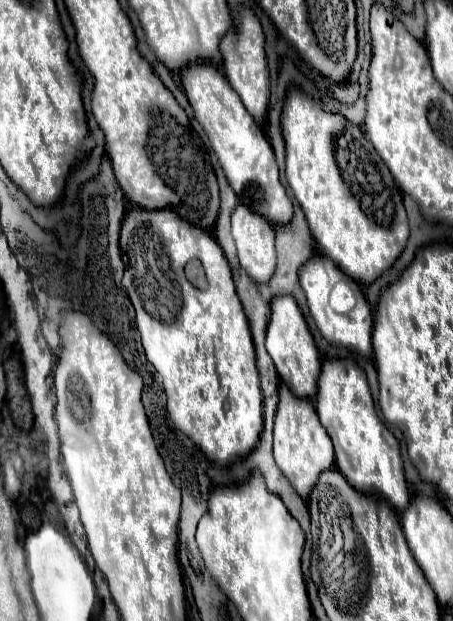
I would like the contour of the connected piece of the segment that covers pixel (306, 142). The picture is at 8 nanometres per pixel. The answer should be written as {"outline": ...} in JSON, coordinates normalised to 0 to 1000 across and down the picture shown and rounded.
{"outline":[[[645,138],[631,155],[618,203],[631,229],[631,290],[675,345],[702,403],[728,412],[773,448],[795,457],[821,457],[870,425],[901,386],[901,354],[887,329],[887,309],[861,274],[790,203],[773,200],[773,193],[755,184],[720,180],[684,151],[653,138]]]}

